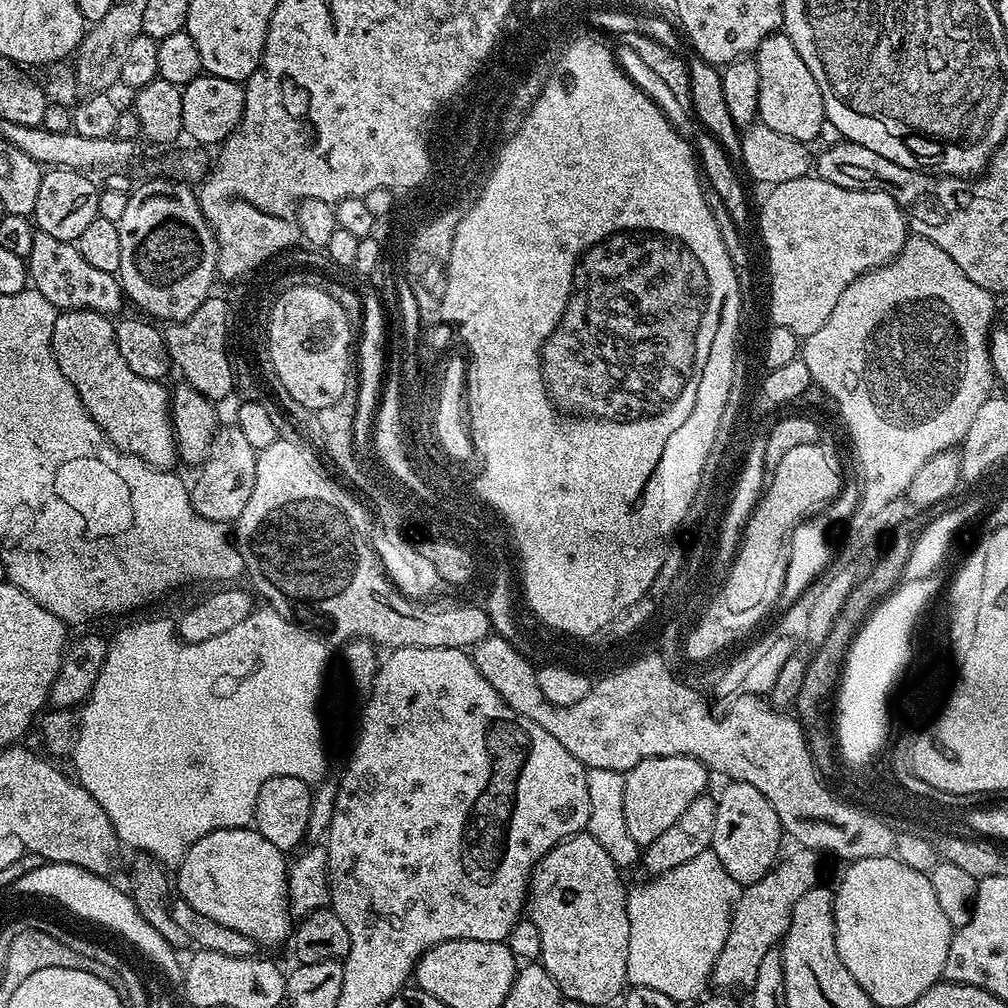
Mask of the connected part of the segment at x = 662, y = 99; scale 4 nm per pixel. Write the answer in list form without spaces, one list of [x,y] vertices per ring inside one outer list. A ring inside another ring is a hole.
[[[626,33],[622,36],[622,40],[628,44],[635,44],[634,48],[640,56],[638,68],[630,68],[628,72],[633,82],[659,106],[664,117],[671,122],[681,137],[692,144],[703,138],[707,132],[697,123],[692,112],[693,102],[690,98],[687,63],[666,50],[663,43],[652,40],[646,35]]]

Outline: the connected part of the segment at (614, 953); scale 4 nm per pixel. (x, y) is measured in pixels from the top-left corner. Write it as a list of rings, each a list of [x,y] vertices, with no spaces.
[[[589,834],[563,840],[536,863],[530,884],[537,896],[533,895],[530,900],[530,918],[534,926],[538,926],[540,935],[539,963],[543,964],[550,978],[554,978],[564,1000],[573,1000],[582,1006],[608,1004],[625,991],[628,984],[626,958],[630,950],[630,918],[628,892],[620,875],[621,869]]]

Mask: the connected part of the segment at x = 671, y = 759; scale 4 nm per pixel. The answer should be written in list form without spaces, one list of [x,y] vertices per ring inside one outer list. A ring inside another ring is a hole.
[[[651,756],[627,772],[622,810],[625,814],[626,830],[640,846],[654,842],[654,838],[666,834],[679,816],[694,802],[694,798],[705,795],[709,769],[701,760],[689,756]]]

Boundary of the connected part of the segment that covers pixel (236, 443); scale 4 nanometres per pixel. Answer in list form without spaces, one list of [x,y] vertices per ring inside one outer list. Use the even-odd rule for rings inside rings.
[[[229,422],[225,428],[224,425],[217,427],[208,457],[199,469],[200,481],[196,485],[193,483],[190,488],[193,512],[199,514],[202,520],[235,522],[254,490],[257,455],[258,450],[250,446],[239,424]]]

